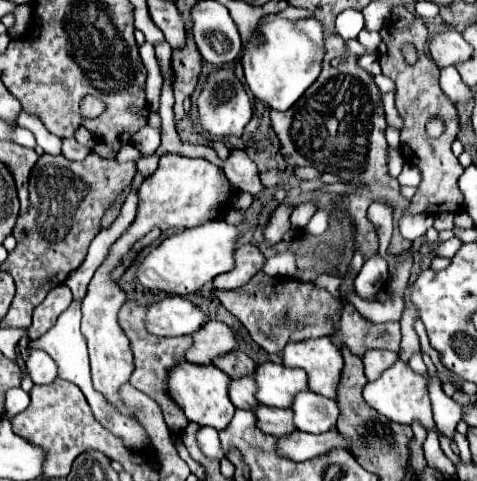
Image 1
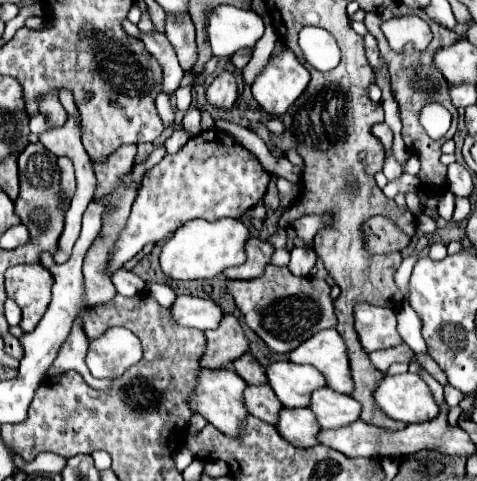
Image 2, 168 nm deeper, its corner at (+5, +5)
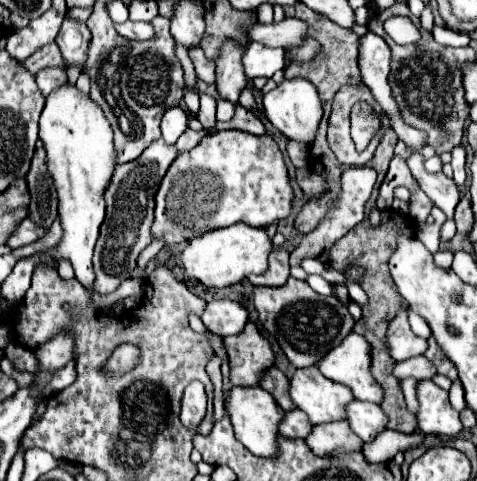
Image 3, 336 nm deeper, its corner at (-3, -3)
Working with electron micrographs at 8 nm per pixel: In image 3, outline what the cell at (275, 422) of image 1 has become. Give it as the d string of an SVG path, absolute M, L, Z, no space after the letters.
M346 420L314 426L306 442L312 448L312 452L318 452L318 456L360 452L364 448L364 442L352 432Z

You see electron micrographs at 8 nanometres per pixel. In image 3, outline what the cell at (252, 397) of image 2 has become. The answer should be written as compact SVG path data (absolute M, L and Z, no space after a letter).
M302 410L286 412L286 418L280 424L280 434L286 438L306 438L310 430L312 430L312 422Z

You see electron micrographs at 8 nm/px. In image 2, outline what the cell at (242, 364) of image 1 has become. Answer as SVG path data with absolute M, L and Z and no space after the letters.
M246 352L244 356L240 356L240 358L236 358L234 362L232 362L232 368L236 370L236 374L240 376L240 378L244 378L248 384L264 384L266 380L264 380L264 368L256 362L256 358L250 354L250 352Z

